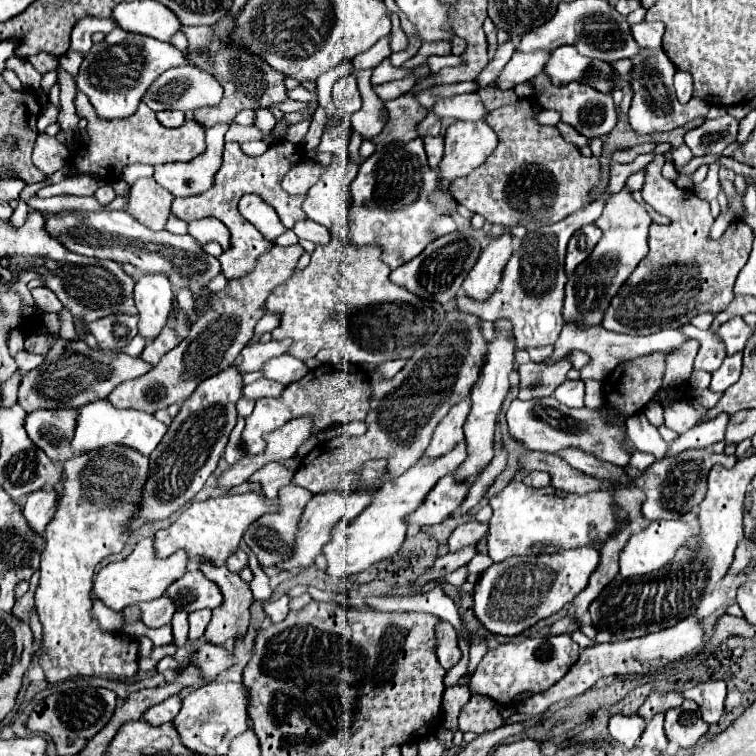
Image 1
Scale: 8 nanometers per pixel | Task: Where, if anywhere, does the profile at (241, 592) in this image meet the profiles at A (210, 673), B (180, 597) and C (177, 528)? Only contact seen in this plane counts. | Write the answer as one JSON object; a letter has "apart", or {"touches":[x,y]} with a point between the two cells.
{"A":{"touches":[217,643]},"B":{"touches":[216,585]},"C":{"touches":[212,562]}}

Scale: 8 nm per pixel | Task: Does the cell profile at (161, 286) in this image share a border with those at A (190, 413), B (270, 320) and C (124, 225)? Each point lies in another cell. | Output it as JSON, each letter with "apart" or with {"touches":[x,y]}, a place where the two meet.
{"A":"apart","B":"apart","C":{"touches":[163,274]}}

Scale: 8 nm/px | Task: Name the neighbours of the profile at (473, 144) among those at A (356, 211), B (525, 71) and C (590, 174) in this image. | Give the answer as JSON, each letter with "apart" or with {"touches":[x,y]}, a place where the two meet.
{"A":{"touches":[439,175]},"B":"apart","C":{"touches":[486,158]}}

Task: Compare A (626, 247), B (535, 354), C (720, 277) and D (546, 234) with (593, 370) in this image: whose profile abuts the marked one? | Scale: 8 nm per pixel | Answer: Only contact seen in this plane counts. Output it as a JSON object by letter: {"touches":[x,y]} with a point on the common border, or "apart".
{"A":{"touches":[581,327]},"B":{"touches":[552,353]},"C":{"touches":[637,335]},"D":{"touches":[559,333]}}

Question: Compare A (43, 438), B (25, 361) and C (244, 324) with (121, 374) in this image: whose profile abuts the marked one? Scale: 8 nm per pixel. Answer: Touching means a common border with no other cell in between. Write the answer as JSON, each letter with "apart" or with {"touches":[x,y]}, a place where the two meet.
{"A":{"touches":[52,408]},"B":{"touches":[37,367]},"C":{"touches":[129,379]}}

